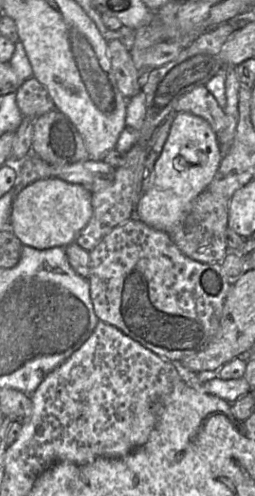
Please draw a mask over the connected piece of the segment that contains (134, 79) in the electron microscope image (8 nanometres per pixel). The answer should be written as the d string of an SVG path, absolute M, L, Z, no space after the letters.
M119 39L108 41L107 51L117 87L126 99L130 99L141 91L140 73L130 51Z

